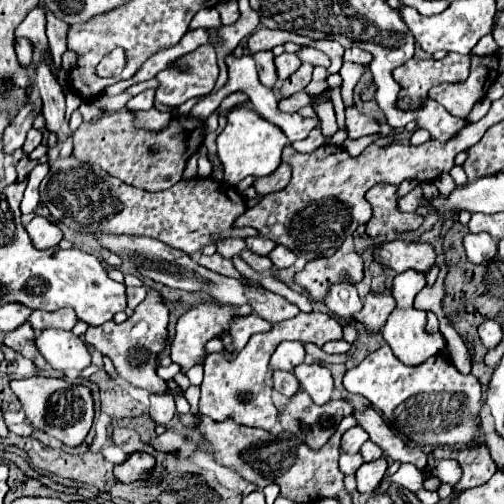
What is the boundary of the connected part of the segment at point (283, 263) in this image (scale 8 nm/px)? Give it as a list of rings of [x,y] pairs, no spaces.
[[[277,245],[277,247],[269,253],[269,259],[273,261],[273,265],[275,265],[277,269],[283,269],[283,267],[291,267],[291,265],[297,261],[297,255],[295,255],[291,249],[287,249],[287,247],[283,247],[283,245]]]

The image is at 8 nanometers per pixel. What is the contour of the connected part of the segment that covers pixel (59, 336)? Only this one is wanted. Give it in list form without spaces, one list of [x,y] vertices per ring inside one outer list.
[[[45,329],[35,337],[35,347],[57,371],[83,371],[91,365],[91,353],[87,345],[71,331]]]

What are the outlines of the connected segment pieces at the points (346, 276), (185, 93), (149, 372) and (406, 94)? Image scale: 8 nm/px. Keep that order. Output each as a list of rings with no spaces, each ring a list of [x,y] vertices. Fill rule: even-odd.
[[[337,251],[333,257],[319,257],[305,265],[303,271],[295,275],[295,283],[309,291],[315,301],[323,301],[329,285],[349,281],[359,283],[363,279],[363,259],[359,253],[341,253]]]
[[[211,43],[201,45],[193,53],[185,55],[183,63],[191,71],[181,73],[177,71],[177,67],[171,67],[157,75],[157,81],[161,83],[161,87],[157,89],[155,99],[159,103],[165,103],[169,107],[179,107],[187,99],[209,95],[213,91],[215,81],[219,77],[219,65]]]
[[[149,289],[145,301],[135,307],[133,315],[125,323],[117,325],[113,321],[107,321],[99,327],[89,327],[85,333],[85,341],[93,345],[101,355],[109,357],[119,377],[123,377],[131,385],[147,389],[151,393],[167,393],[167,383],[155,373],[157,355],[167,345],[167,317],[169,309],[161,293],[157,289]]]
[[[449,53],[445,59],[409,59],[395,69],[393,77],[401,85],[397,107],[419,109],[431,87],[441,83],[461,83],[469,77],[471,57]]]

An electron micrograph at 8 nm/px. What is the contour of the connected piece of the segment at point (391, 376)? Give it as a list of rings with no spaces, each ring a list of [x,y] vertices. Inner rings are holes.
[[[383,345],[375,353],[365,357],[365,363],[347,369],[343,375],[343,387],[349,393],[359,393],[377,407],[385,419],[409,441],[463,447],[473,441],[483,441],[477,427],[479,423],[479,399],[481,385],[473,375],[463,375],[455,365],[443,355],[435,355],[419,367],[403,365],[391,351]]]

